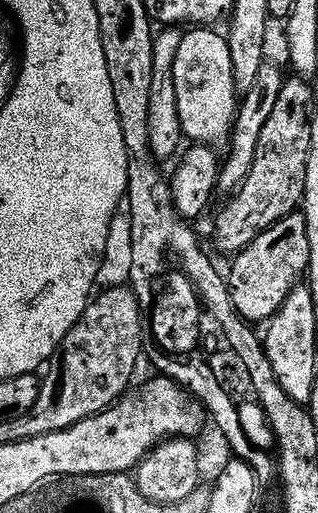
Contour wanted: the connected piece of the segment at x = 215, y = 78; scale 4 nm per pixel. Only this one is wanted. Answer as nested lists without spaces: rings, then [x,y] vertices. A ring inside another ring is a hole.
[[[199,26],[191,32],[188,36],[184,35],[179,42],[179,49],[177,50],[177,58],[171,67],[171,76],[175,80],[175,93],[177,94],[177,110],[179,111],[179,124],[183,127],[184,137],[191,142],[212,142],[211,140],[228,139],[232,135],[232,131],[227,129],[227,120],[235,120],[231,117],[231,78],[235,75],[234,58],[228,44],[228,37],[226,35],[218,36],[215,30],[207,26]]]

